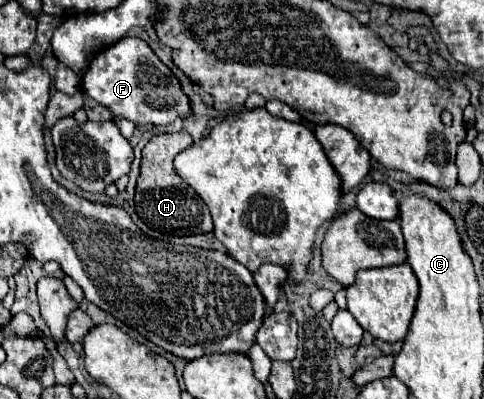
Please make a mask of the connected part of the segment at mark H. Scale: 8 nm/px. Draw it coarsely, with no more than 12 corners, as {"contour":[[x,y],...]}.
{"contour":[[188,132],[142,150],[136,214],[164,234],[212,232],[196,192],[174,172]]}

